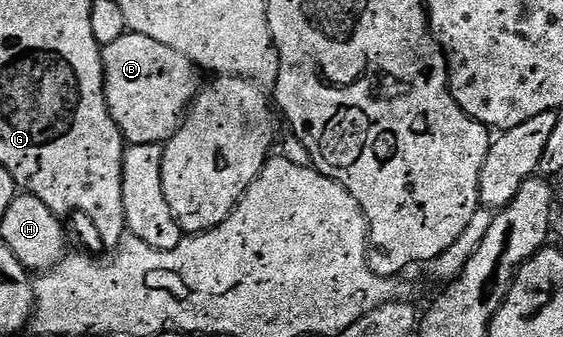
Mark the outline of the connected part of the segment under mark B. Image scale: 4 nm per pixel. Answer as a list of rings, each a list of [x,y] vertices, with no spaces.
[[[126,32],[116,43],[105,46],[102,51],[102,66],[106,72],[106,102],[112,119],[122,133],[123,142],[130,145],[152,143],[157,145],[170,140],[175,131],[182,126],[182,118],[186,116],[200,88],[200,70],[193,61],[180,55],[180,51],[172,51],[172,47],[164,47],[164,43],[156,43],[156,39],[148,39],[148,35]]]

